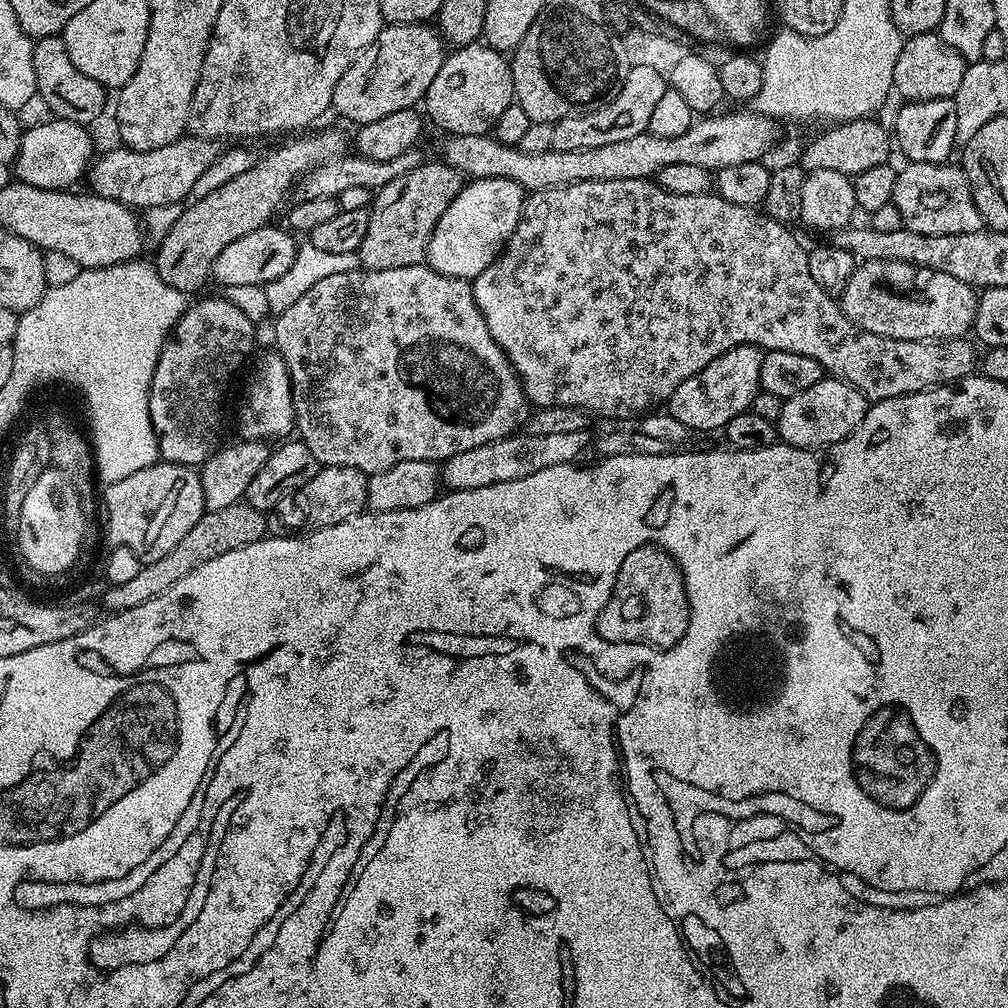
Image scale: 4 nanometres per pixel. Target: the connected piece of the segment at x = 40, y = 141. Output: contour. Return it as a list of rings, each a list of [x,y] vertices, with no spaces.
[[[48,118],[45,124],[36,124],[23,133],[20,141],[20,152],[14,161],[14,176],[21,184],[68,190],[80,179],[85,179],[90,165],[93,163],[92,136],[83,124],[75,124],[69,120]]]

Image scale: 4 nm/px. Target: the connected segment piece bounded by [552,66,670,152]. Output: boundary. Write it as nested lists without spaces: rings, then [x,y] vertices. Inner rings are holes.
[[[642,66],[629,71],[626,82],[622,82],[622,90],[618,90],[618,98],[606,102],[606,106],[598,106],[589,112],[583,112],[570,118],[562,118],[552,125],[552,148],[554,150],[594,150],[594,146],[610,146],[610,142],[626,142],[626,138],[634,138],[648,131],[650,117],[662,94],[670,87],[665,73]]]

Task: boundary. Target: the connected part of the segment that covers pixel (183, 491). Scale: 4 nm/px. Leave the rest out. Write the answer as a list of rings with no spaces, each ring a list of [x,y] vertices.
[[[157,462],[142,470],[134,470],[127,478],[107,485],[104,492],[104,532],[112,548],[134,550],[141,564],[149,564],[170,554],[189,530],[194,530],[198,518],[205,514],[202,482],[195,467],[175,462]]]

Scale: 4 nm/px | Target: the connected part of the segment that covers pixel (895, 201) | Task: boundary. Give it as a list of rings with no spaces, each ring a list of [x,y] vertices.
[[[908,162],[905,165],[904,169],[901,167],[897,171],[890,201],[898,210],[903,227],[914,230],[918,234],[970,234],[984,228],[984,220],[978,214],[978,208],[974,206],[970,188],[964,177],[963,167],[951,168],[953,165],[948,162],[942,164]]]

